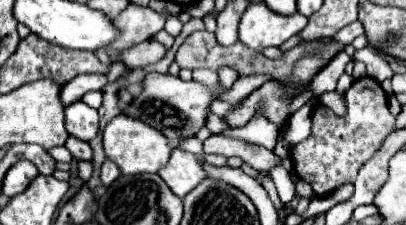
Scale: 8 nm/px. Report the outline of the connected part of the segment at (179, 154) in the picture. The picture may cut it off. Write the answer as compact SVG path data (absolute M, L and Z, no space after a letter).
M172 149L170 161L158 171L158 175L166 181L174 195L184 197L206 177L206 171L200 167L200 159L196 155L182 149Z

